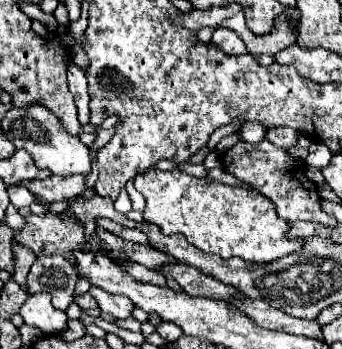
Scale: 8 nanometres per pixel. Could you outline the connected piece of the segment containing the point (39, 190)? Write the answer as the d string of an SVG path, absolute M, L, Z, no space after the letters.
M51 176L47 180L35 180L35 182L19 182L21 186L27 186L27 190L47 204L57 200L69 200L87 190L83 176Z

